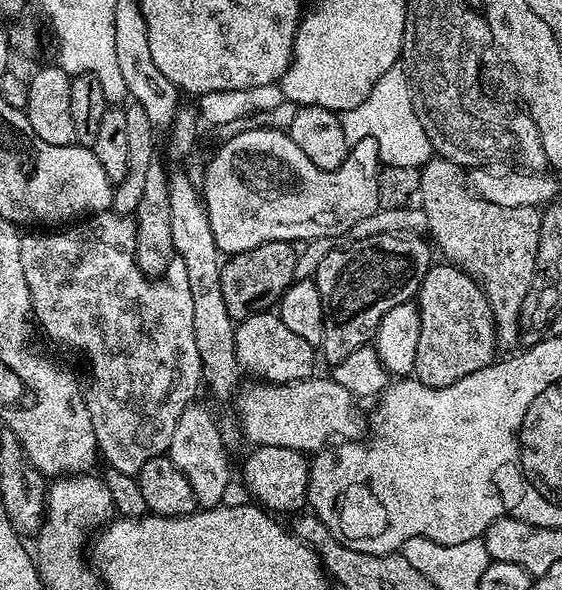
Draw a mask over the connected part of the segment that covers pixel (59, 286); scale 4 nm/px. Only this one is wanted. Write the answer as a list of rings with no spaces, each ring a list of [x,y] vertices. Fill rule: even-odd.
[[[113,211],[87,216],[77,223],[67,224],[57,231],[30,231],[27,233],[30,234],[25,234],[20,243],[20,267],[24,269],[24,283],[28,285],[33,316],[42,320],[42,329],[48,336],[59,341],[62,345],[67,345],[70,349],[79,349],[86,356],[86,361],[90,364],[90,382],[87,385],[85,382],[84,396],[88,415],[92,419],[92,427],[96,434],[99,454],[104,461],[105,459],[108,461],[106,463],[109,468],[116,469],[122,474],[137,476],[148,459],[163,456],[169,450],[176,423],[180,423],[180,415],[184,415],[186,408],[197,398],[194,396],[198,393],[198,385],[200,389],[203,384],[202,360],[200,359],[200,351],[196,351],[196,331],[192,319],[192,290],[188,284],[188,274],[184,263],[177,259],[171,260],[167,264],[165,273],[157,279],[151,279],[142,273],[137,265],[137,259],[134,257],[137,247],[135,218]]]

